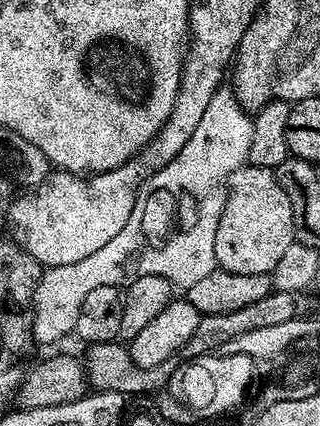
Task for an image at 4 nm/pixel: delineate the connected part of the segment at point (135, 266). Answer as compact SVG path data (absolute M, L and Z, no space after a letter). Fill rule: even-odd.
M220 88L209 100L209 108L201 116L197 128L193 128L193 136L165 164L165 168L144 181L139 187L139 195L133 204L133 212L129 212L129 220L125 220L125 228L109 240L97 252L85 256L85 260L77 260L77 264L61 264L49 266L42 271L40 282L36 284L35 320L33 332L36 343L59 342L68 333L74 331L77 324L77 312L85 301L85 296L93 292L93 288L106 286L126 287L141 276L165 276L172 287L186 288L197 284L197 280L217 269L215 265L215 245L217 244L217 224L221 220L221 212L225 208L227 186L231 182L233 172L248 165L249 143L253 141L252 115L243 109L239 99L230 89Z

